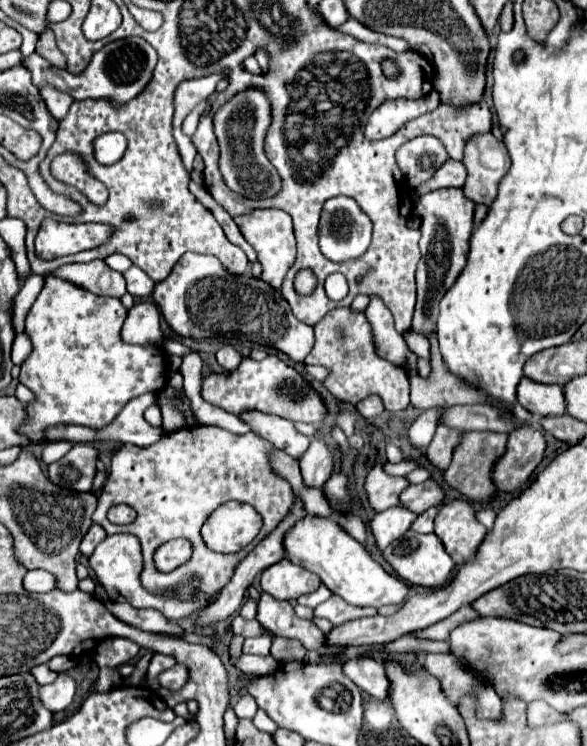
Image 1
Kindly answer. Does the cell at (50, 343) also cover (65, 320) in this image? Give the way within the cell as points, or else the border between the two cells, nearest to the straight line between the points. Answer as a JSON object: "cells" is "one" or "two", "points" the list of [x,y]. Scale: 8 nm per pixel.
{"cells":"one","points":[[58,336]]}

